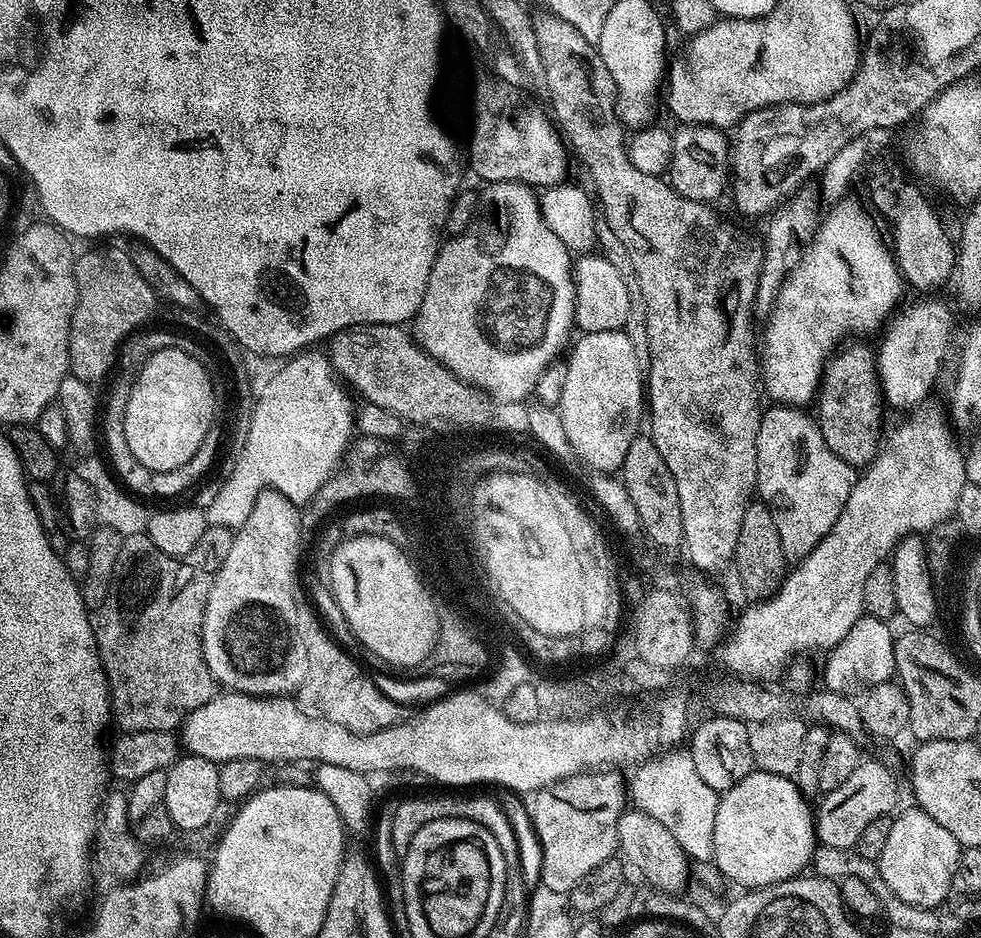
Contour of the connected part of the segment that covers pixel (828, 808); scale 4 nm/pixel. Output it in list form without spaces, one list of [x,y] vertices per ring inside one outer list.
[[[864,758],[858,770],[854,770],[854,774],[850,774],[850,778],[846,778],[838,790],[823,793],[820,802],[820,809],[817,807],[814,812],[817,841],[826,847],[855,849],[858,834],[862,834],[863,828],[874,822],[874,818],[887,816],[893,811],[891,808],[896,804],[896,780],[886,765]]]

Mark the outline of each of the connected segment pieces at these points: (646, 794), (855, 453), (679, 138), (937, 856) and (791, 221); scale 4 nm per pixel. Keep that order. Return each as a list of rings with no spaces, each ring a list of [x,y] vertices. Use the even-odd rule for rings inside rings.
[[[668,750],[645,761],[631,773],[630,800],[641,812],[662,822],[682,846],[691,861],[712,860],[714,854],[714,817],[718,815],[720,796],[698,775],[688,750]],[[684,751],[684,752],[680,752]],[[636,772],[636,773],[635,773]]]
[[[854,342],[843,348],[835,351],[824,365],[814,401],[814,419],[820,425],[826,446],[830,446],[830,450],[834,450],[842,462],[860,470],[871,464],[882,447],[880,427],[884,424],[884,416],[880,413],[880,406],[883,407],[884,399],[873,349],[870,350],[862,342]]]
[[[680,124],[677,129],[672,132],[672,157],[666,173],[668,183],[675,192],[691,200],[716,202],[712,200],[723,192],[725,195],[730,180],[729,137],[710,124]]]
[[[915,806],[909,808],[909,812],[902,813],[900,817],[897,815],[892,821],[886,847],[882,849],[882,858],[878,862],[881,876],[889,890],[904,903],[936,910],[940,903],[948,900],[950,886],[954,882],[954,870],[958,870],[962,845],[956,841],[954,834],[950,834],[950,830],[946,830],[946,826],[938,826],[938,822],[930,818],[930,814]]]
[[[805,186],[798,189],[789,200],[779,204],[766,220],[768,229],[762,235],[764,257],[762,258],[762,274],[758,278],[758,294],[756,295],[755,315],[767,318],[772,315],[772,307],[780,293],[784,280],[792,272],[792,268],[800,261],[805,248],[812,242],[822,216],[822,197],[819,187]]]

